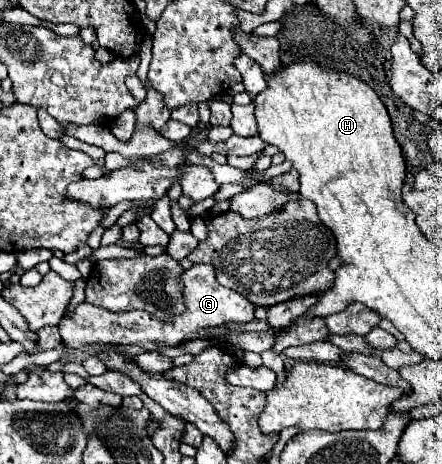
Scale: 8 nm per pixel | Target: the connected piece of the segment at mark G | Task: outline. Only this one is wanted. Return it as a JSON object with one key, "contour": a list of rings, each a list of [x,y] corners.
{"contour":[[[197,264],[185,270],[181,276],[181,284],[183,284],[183,296],[185,296],[185,312],[179,316],[173,316],[171,320],[159,320],[141,310],[113,314],[89,302],[81,302],[73,308],[69,316],[65,316],[59,322],[61,338],[71,348],[81,348],[87,344],[103,342],[103,344],[135,344],[149,352],[151,350],[155,352],[161,348],[177,346],[187,334],[197,332],[201,328],[221,326],[223,322],[249,322],[255,318],[253,316],[255,306],[239,292],[221,286],[215,280],[215,270],[209,264]]]}

